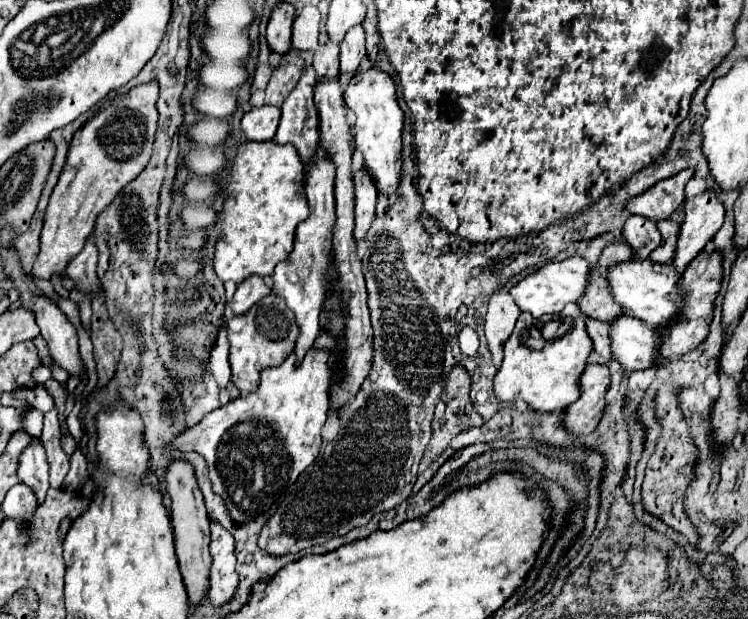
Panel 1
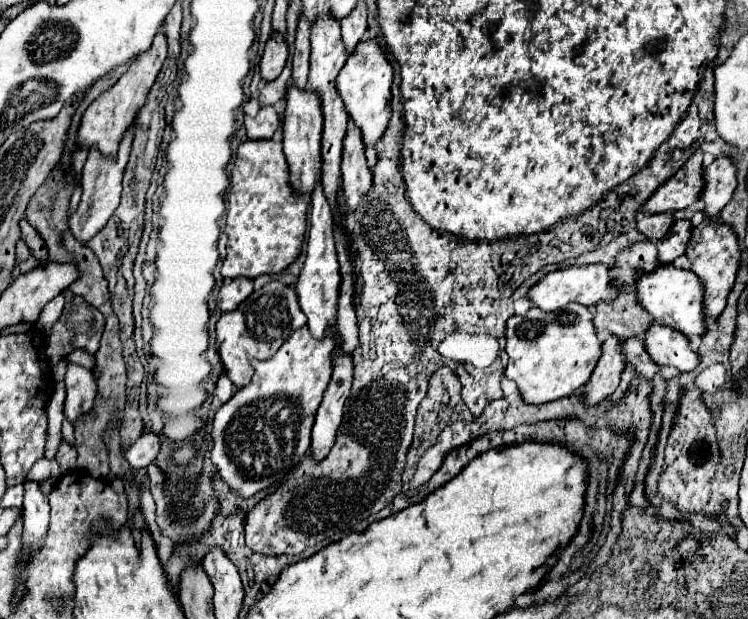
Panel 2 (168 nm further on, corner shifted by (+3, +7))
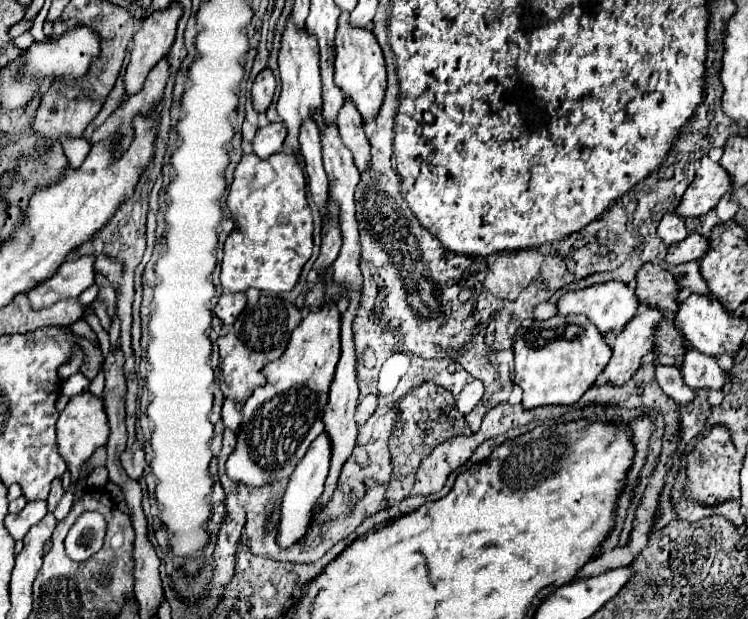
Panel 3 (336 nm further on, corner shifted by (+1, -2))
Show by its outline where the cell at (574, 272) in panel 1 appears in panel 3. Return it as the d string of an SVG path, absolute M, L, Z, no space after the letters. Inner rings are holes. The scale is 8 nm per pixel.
M605 282L605 284L597 284L585 290L577 290L577 292L567 292L565 296L561 296L561 300L557 302L559 314L561 316L569 316L569 314L585 314L601 332L621 332L631 316L635 316L635 310L639 308L639 300L635 296L635 290L629 288L623 282Z

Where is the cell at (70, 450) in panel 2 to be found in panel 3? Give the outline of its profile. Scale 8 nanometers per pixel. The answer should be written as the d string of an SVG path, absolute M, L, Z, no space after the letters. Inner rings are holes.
M59 480L59 482L53 482L51 484L51 492L49 492L49 498L47 498L47 512L49 514L53 514L55 506L61 500L61 496L63 496L63 488L61 488L61 480Z

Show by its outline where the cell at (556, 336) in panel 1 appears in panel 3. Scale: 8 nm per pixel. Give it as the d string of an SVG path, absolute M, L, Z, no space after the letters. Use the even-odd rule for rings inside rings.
M579 314L533 320L519 328L513 352L515 384L523 390L523 406L527 410L549 404L577 404L611 358L611 348L603 340L603 334L591 320Z

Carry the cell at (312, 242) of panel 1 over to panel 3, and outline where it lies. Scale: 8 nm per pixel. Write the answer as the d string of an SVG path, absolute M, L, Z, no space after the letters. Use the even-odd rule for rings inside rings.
M291 16L285 24L283 36L281 36L281 48L277 54L279 64L279 78L281 78L281 96L277 102L277 112L285 120L287 126L287 138L285 146L291 150L299 150L297 134L303 120L311 118L311 110L319 108L323 104L321 100L321 76L319 76L319 52L317 52L317 40L315 36L309 36L309 32L303 28L295 28Z

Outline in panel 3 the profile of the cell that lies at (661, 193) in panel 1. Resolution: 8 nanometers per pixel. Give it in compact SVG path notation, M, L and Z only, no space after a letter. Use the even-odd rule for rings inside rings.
M703 156L697 176L687 188L675 214L687 218L709 212L725 194L731 192L731 182L731 176L717 162L713 162L709 156Z

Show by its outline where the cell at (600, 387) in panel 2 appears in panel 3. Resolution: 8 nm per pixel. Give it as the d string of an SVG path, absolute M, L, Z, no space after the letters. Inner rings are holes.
M639 308L631 324L617 334L613 356L605 368L611 384L629 382L635 370L641 366L643 356L655 350L655 328L659 328L661 318L659 308Z

